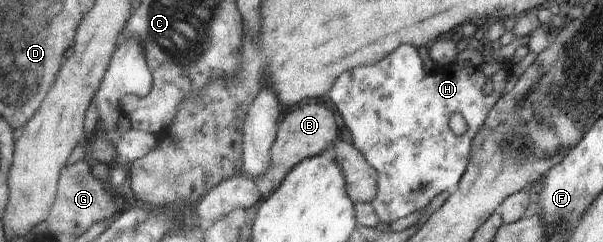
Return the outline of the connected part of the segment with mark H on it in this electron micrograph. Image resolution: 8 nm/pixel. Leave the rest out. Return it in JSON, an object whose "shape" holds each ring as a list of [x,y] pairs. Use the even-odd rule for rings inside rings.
{"shape":[[[401,45],[401,49],[385,57],[385,61],[379,61],[373,67],[351,69],[341,81],[337,81],[337,85],[333,85],[333,91],[327,93],[325,99],[338,109],[348,140],[377,170],[379,191],[370,204],[380,221],[391,224],[415,211],[424,210],[435,195],[460,183],[471,159],[475,137],[500,99],[507,79],[512,76],[512,66],[511,61],[503,63],[502,69],[490,79],[481,73],[480,67],[461,67],[457,62],[427,71],[417,49],[413,45]],[[453,113],[461,113],[465,118],[467,131],[463,135],[456,135],[449,128],[449,117]]]}

